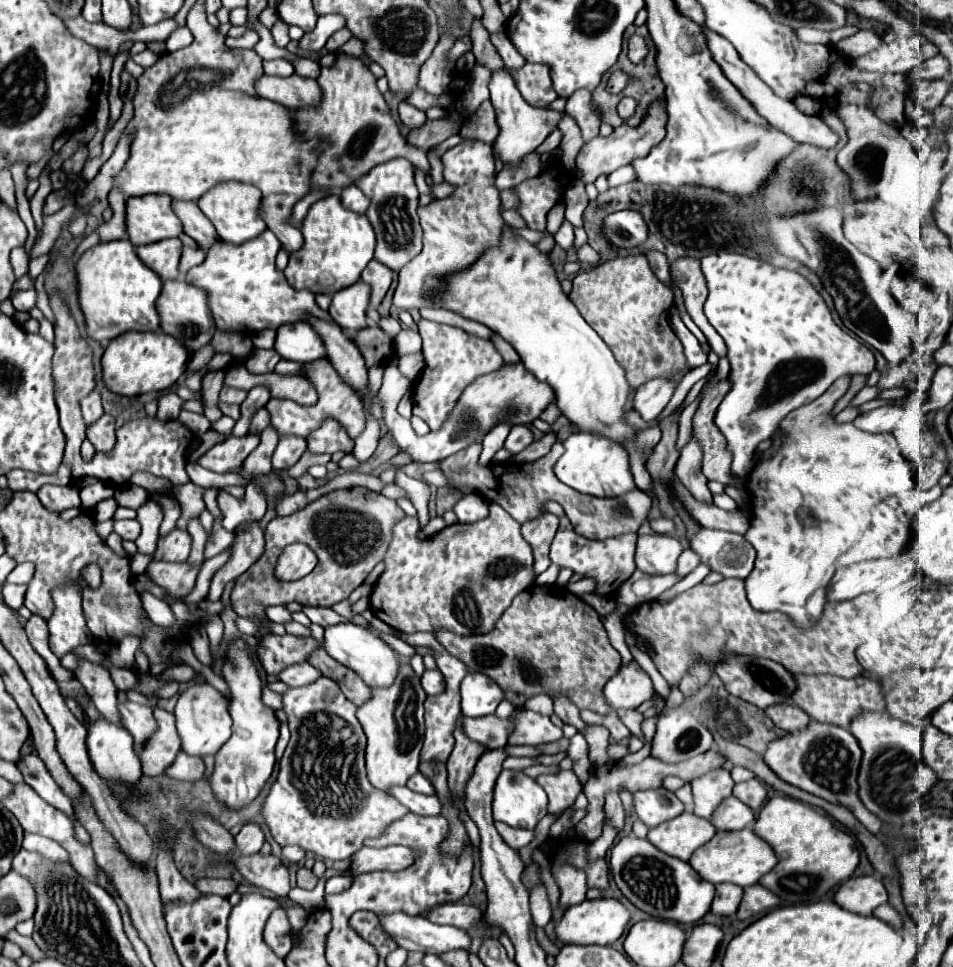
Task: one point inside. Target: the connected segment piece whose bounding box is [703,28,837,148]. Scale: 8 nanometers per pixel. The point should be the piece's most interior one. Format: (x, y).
(782, 114)

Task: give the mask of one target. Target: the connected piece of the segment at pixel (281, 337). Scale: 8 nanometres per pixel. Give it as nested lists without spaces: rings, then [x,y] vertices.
[[[305,322],[281,326],[277,330],[275,350],[281,354],[281,358],[295,360],[301,364],[313,362],[325,356],[325,346],[321,338]]]

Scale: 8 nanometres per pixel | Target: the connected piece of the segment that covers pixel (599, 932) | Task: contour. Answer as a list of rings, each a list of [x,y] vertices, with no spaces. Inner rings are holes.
[[[585,900],[577,906],[571,906],[565,910],[563,918],[555,926],[555,936],[561,944],[599,944],[609,946],[613,944],[623,932],[629,922],[629,912],[619,900]]]

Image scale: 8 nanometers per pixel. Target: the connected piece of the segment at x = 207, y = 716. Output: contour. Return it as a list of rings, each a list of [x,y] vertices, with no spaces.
[[[197,682],[185,688],[175,706],[175,718],[177,718],[177,732],[183,744],[183,750],[193,756],[205,756],[205,754],[217,754],[217,750],[229,740],[231,736],[231,716],[227,712],[229,700],[211,684]]]

